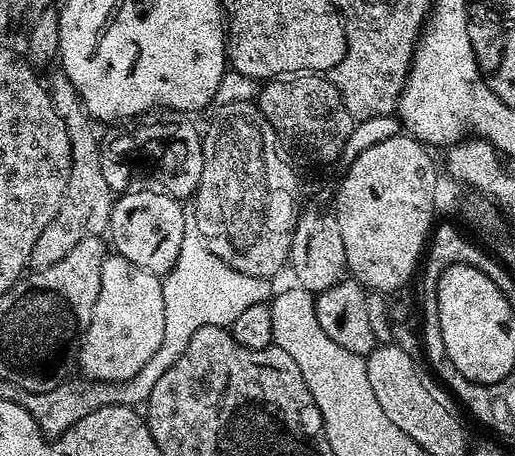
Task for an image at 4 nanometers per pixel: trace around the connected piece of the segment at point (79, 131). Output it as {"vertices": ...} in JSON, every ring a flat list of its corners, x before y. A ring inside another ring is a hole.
{"vertices":[[61,71,55,73,47,86,54,109,65,123,66,131,69,132,70,175,58,215,53,217,49,226,38,236,37,243,31,246,28,266,36,272,48,269,58,260,69,255,82,240,102,236,110,228,115,198,109,183,105,180,105,175,102,174,99,151,101,143,95,135,94,122,88,116,83,104,79,102,76,89,69,82,68,77]]}

